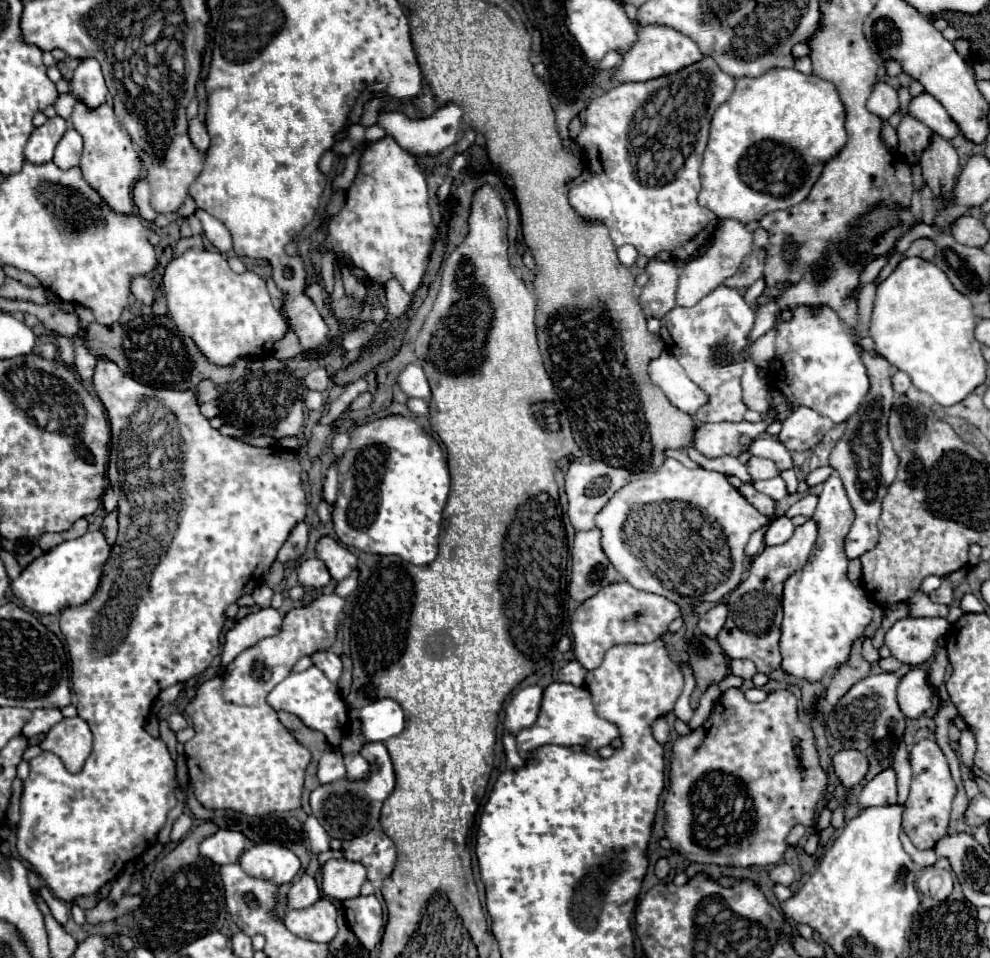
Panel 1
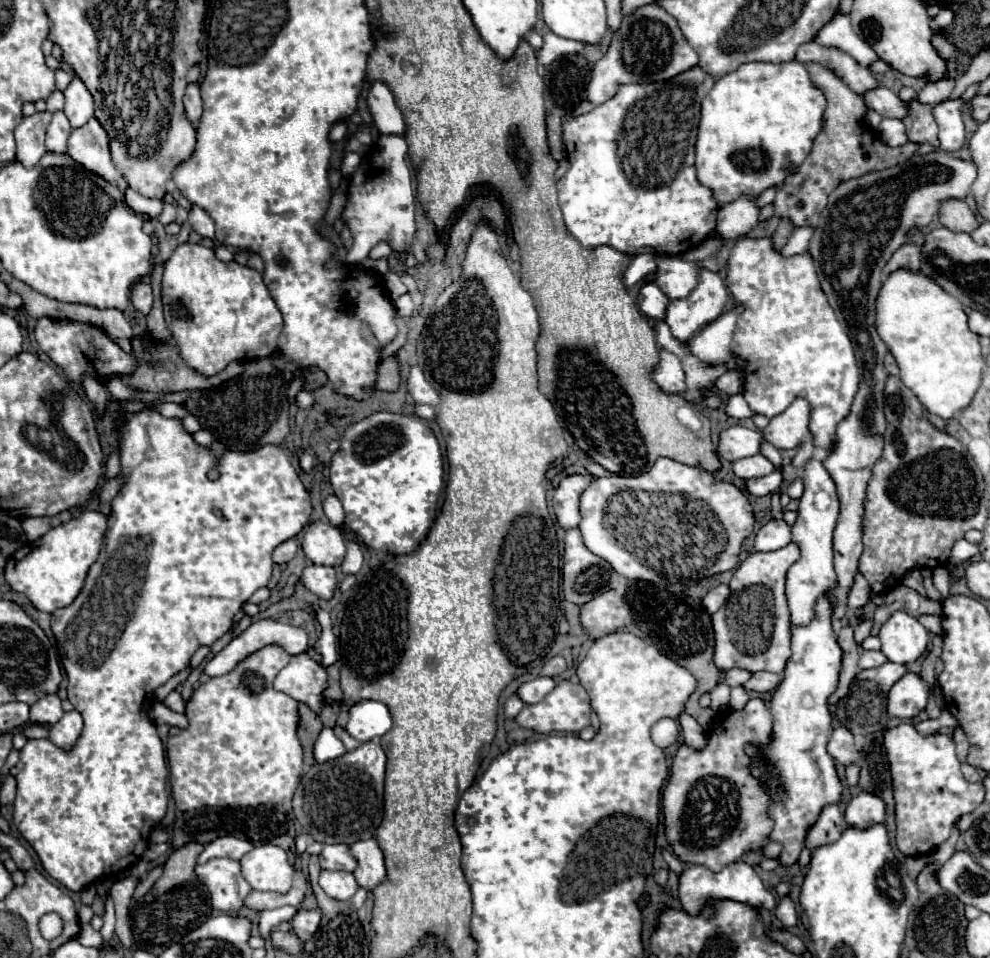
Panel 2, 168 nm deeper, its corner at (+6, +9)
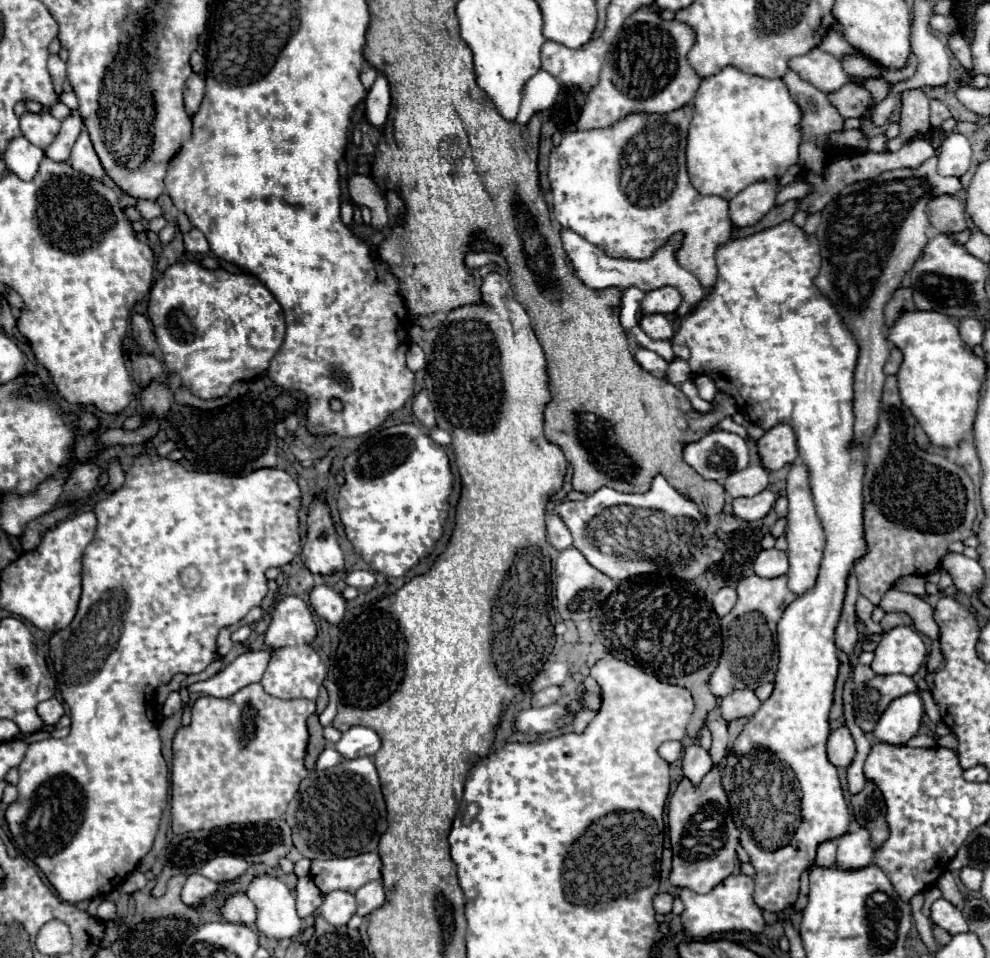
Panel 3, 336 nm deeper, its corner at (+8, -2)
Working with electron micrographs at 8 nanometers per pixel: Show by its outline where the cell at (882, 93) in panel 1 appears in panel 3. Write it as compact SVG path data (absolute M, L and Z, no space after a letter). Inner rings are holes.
M812 48L812 52L806 52L804 56L794 56L788 60L788 68L794 70L804 82L816 84L822 92L834 92L848 82L842 62L820 48Z

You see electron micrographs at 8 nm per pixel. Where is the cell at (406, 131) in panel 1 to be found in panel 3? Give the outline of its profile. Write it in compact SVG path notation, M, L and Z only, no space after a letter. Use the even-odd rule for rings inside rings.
M378 72L378 78L366 96L366 116L376 128L380 128L386 122L390 104L392 104L392 96L390 96L388 78L382 72Z

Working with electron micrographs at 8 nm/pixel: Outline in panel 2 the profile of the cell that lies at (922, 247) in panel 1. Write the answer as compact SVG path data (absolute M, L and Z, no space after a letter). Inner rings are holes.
M904 243L898 251L894 251L894 255L890 257L890 261L884 267L884 275L890 275L892 271L906 267L912 271L920 269L920 255L922 255L922 245L916 243Z

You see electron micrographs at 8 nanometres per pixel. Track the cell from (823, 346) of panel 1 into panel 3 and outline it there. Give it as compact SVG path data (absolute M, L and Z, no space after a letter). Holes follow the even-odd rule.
M784 220L784 224L766 228L762 232L756 232L752 236L746 238L730 238L728 244L722 244L716 250L716 264L718 264L718 280L714 284L714 288L706 294L706 298L694 308L694 312L690 312L688 316L684 316L680 320L680 326L674 334L674 338L670 340L672 350L676 354L676 358L688 360L692 374L710 374L710 378L714 380L716 388L728 396L734 398L736 404L742 406L742 412L748 412L746 416L750 416L752 422L756 422L756 426L770 430L776 424L790 424L794 434L796 434L796 444L798 448L804 450L804 464L808 466L810 472L810 488L812 488L812 496L814 496L814 504L816 504L816 512L818 518L824 526L824 534L826 534L826 548L824 548L824 556L822 556L822 566L816 578L816 584L812 590L804 592L802 596L798 596L782 614L782 618L778 620L778 652L780 652L780 662L778 662L778 670L776 670L776 682L774 682L774 692L772 696L760 706L760 710L748 720L748 724L744 726L744 730L740 732L740 736L736 738L732 750L728 752L726 758L726 766L724 766L724 774L722 774L722 786L724 792L728 794L728 802L730 802L730 812L732 812L732 820L736 824L736 828L740 830L740 844L744 846L744 850L750 856L750 864L756 868L756 890L754 890L754 902L758 908L768 910L768 912L784 912L788 908L794 906L796 898L798 898L798 890L800 890L800 876L802 872L814 864L816 858L816 848L824 842L824 840L836 840L842 834L846 834L850 824L850 809L842 796L842 788L840 788L840 780L836 774L836 766L830 764L828 756L826 756L826 740L830 734L830 726L828 726L828 714L830 714L830 706L832 706L832 694L834 694L834 682L836 682L836 674L838 674L838 648L834 646L834 628L840 620L840 612L842 612L842 602L846 596L846 580L856 564L856 560L860 560L860 556L864 556L864 552L868 552L866 540L864 540L864 496L862 496L862 478L864 478L864 450L850 450L850 444L854 440L854 410L852 410L852 380L854 380L854 368L856 368L856 360L858 360L858 344L854 340L854 336L844 328L844 322L840 320L840 314L836 312L836 308L832 306L832 302L822 296L822 292L816 288L814 278L820 272L820 246L814 234L806 234L800 226L796 226L792 220Z

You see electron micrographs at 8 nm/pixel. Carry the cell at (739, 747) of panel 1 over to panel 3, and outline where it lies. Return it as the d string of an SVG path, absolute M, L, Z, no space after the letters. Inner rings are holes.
M714 766L700 786L692 786L690 780L684 778L668 802L668 828L674 852L670 872L672 886L708 894L716 884L730 876L738 864L738 830L732 824L728 798L720 784L720 776L722 772Z

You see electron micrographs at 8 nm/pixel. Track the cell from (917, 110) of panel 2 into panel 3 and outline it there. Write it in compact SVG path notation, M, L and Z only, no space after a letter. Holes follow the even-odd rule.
M916 88L902 92L902 120L900 120L900 136L886 142L888 152L898 152L916 132L930 130L930 106L928 96Z

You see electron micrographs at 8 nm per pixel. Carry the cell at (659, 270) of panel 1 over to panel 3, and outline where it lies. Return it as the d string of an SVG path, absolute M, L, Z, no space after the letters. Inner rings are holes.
M650 314L642 316L640 328L652 338L652 340L670 340L674 334L674 328L670 320L664 314Z

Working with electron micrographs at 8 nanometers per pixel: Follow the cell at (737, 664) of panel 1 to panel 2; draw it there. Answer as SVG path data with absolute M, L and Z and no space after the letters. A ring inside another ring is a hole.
M728 669L728 671L724 673L724 681L726 681L730 687L744 685L748 679L750 679L750 671L746 671L746 669Z

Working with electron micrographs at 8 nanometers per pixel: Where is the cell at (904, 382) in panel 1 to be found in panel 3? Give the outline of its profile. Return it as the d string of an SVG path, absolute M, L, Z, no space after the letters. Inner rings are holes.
M892 348L892 354L890 354L890 358L888 358L886 366L884 366L884 372L886 374L896 374L900 364L902 364L902 352L898 348Z

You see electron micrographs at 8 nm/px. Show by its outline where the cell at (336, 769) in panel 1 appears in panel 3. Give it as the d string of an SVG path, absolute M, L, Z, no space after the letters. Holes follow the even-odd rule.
M328 746L322 754L320 754L320 758L318 758L318 764L316 764L316 768L318 770L326 770L326 768L332 768L332 766L336 766L338 762L342 760L342 756L332 748L332 746Z

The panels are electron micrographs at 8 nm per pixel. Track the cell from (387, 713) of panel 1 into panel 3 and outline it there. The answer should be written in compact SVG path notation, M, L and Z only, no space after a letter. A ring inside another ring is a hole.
M352 726L342 734L342 738L334 744L336 752L340 752L342 758L354 760L362 756L374 756L380 748L380 738L374 730L364 726Z

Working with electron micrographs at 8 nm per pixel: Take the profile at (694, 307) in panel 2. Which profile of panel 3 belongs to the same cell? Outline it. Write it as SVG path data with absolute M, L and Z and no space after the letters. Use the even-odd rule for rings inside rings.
M560 228L562 234L562 244L564 250L568 254L568 258L572 260L574 266L574 276L584 282L588 288L630 288L636 286L644 292L662 288L662 286L674 286L680 294L682 294L682 304L678 308L678 316L686 316L690 314L700 300L704 298L704 288L700 286L700 282L696 280L696 276L692 276L688 270L680 268L678 260L676 260L676 252L680 250L680 244L684 242L684 236L680 236L680 232L676 236L672 236L672 240L668 240L668 244L664 244L664 248L658 248L648 260L620 260L620 258L610 258L606 256L606 252L594 244L588 244L588 240L584 240L580 234L568 230L568 228Z

